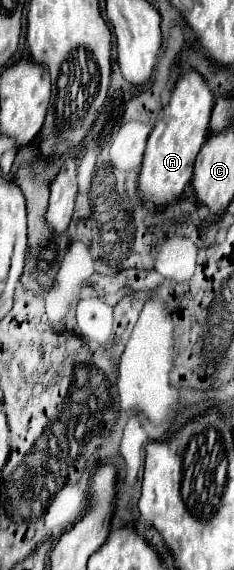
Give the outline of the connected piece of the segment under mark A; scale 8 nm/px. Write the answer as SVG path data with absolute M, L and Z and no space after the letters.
M199 72L183 74L171 94L169 104L163 108L163 118L157 120L143 158L139 174L139 190L143 202L153 206L167 206L183 194L185 186L191 182L195 156L199 154L203 142L209 134L209 116L213 110L213 94Z

